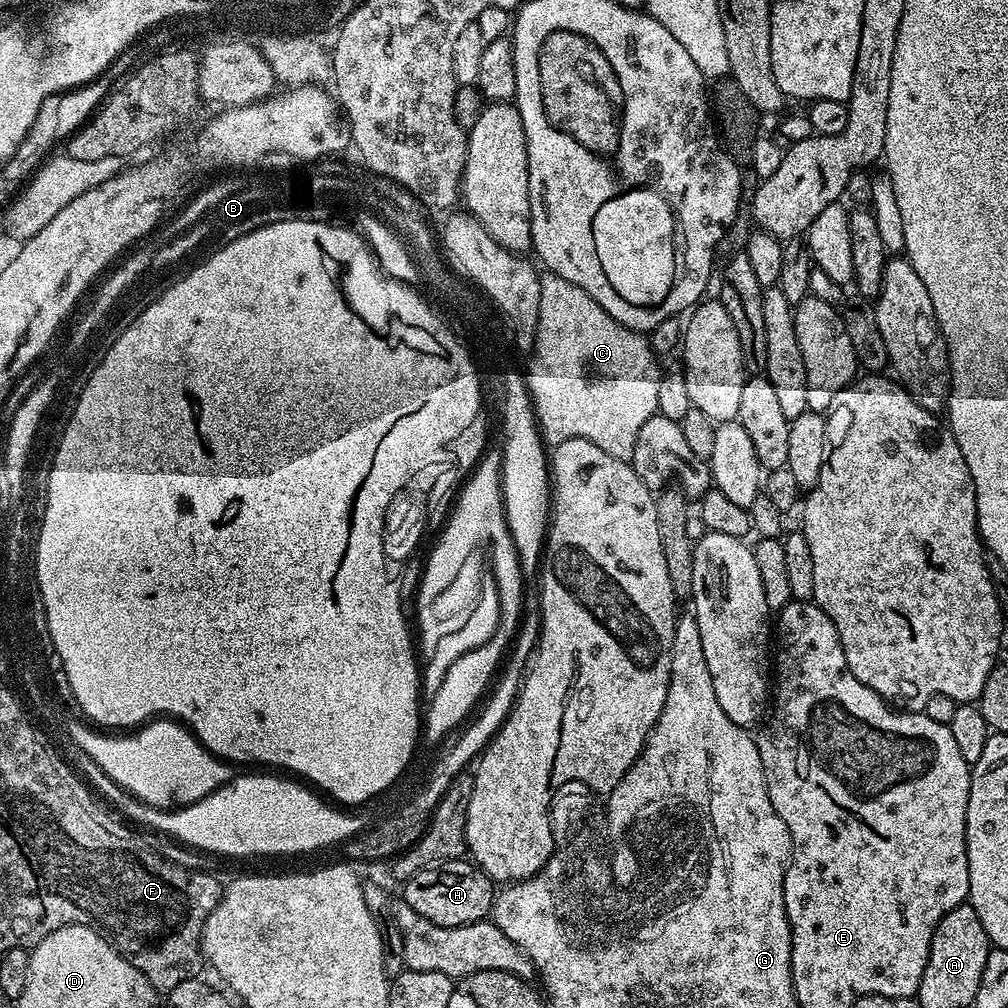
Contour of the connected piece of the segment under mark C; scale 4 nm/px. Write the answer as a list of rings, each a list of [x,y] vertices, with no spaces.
[[[549,271],[540,276],[538,310],[548,310],[548,314],[536,315],[548,324],[548,328],[554,328],[554,314],[560,314],[560,444],[571,436],[582,438],[594,442],[594,446],[606,450],[606,454],[614,458],[631,461],[634,442],[638,442],[638,430],[646,426],[651,416],[657,415],[659,406],[658,388],[662,372],[656,369],[657,357],[649,337],[622,326],[606,314],[590,293]]]

